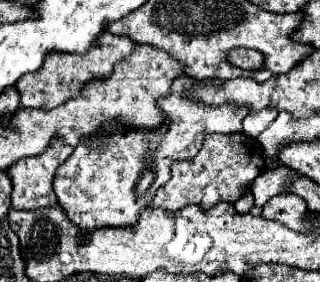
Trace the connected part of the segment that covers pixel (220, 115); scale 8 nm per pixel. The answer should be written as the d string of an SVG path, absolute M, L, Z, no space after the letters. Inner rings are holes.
M183 75L173 83L173 91L161 99L161 111L169 115L169 123L165 123L165 127L159 127L157 131L121 131L121 127L113 123L113 139L109 139L109 147L105 147L105 151L93 151L81 143L57 169L53 181L55 195L69 219L81 227L83 235L97 227L125 227L135 223L143 207L151 203L155 191L169 181L171 165L175 161L197 155L203 147L205 135L241 131L241 121L247 115L245 107L225 107L225 103L221 107L207 107L207 103L197 103L197 99L189 99L189 95L183 93L189 91L193 83L209 83L209 79L197 81ZM147 165L153 169L155 179L143 195L137 195L135 187Z

